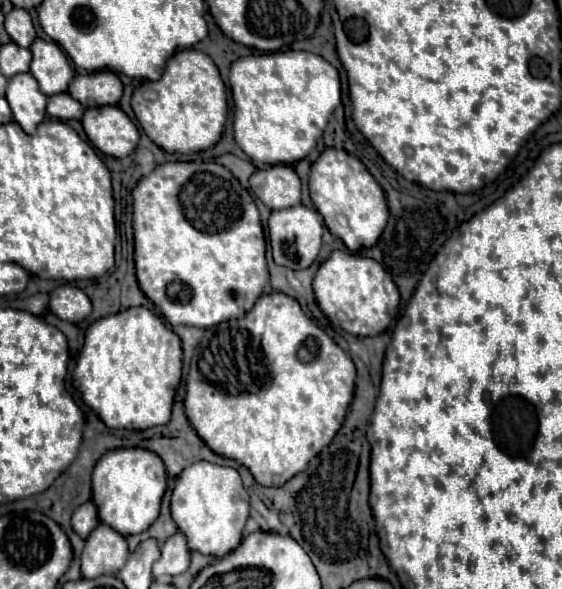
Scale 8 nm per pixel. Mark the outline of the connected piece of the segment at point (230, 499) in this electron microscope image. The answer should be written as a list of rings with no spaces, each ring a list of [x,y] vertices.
[[[196,461],[186,467],[176,479],[176,487],[170,499],[172,521],[186,537],[190,551],[212,557],[224,557],[240,545],[248,511],[248,493],[242,485],[238,471],[208,461]]]

